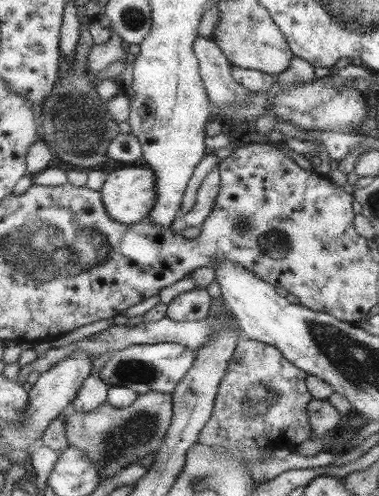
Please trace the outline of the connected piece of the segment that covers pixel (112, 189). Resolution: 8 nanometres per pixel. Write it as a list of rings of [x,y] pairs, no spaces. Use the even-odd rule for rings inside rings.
[[[142,164],[109,173],[102,194],[111,217],[125,225],[135,225],[148,218],[154,209],[156,174]]]

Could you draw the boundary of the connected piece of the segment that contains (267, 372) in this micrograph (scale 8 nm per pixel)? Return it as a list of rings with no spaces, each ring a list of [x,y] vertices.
[[[239,338],[232,358],[229,360],[226,374],[219,384],[218,394],[211,417],[203,428],[200,441],[208,446],[218,444],[227,450],[238,450],[240,446],[252,449],[290,449],[313,437],[309,421],[308,404],[314,395],[307,387],[307,371],[300,370],[289,359],[284,358],[278,347],[256,339]]]

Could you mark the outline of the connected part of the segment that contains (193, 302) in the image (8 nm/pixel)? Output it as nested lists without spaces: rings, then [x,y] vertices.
[[[196,288],[178,294],[168,304],[167,317],[176,322],[190,322],[192,320],[204,320],[209,316],[211,297],[208,291]]]

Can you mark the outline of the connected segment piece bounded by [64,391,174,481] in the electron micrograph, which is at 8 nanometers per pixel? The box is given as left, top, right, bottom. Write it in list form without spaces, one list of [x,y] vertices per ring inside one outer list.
[[[150,391],[139,395],[132,405],[116,408],[106,401],[100,408],[86,412],[72,410],[65,415],[70,446],[80,447],[101,468],[101,480],[112,478],[125,466],[138,463],[149,454],[157,454],[174,420],[174,395]]]

